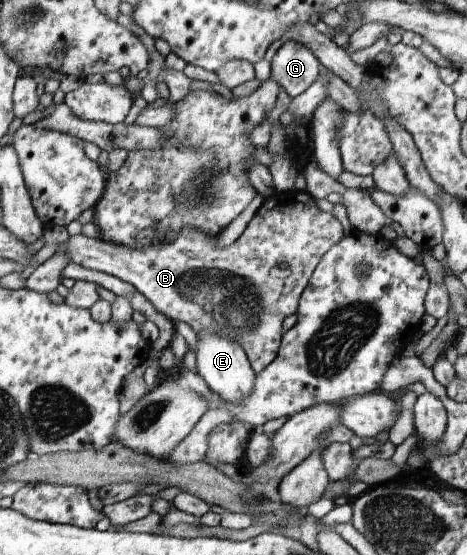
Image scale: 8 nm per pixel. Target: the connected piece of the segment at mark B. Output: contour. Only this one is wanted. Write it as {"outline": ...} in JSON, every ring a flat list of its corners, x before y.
{"outline":[[299,190,276,192,262,206,244,230,230,246,219,249,219,235,206,235,194,227,180,231,174,242,163,241,146,247,126,247,104,239,89,239,84,235,70,237,59,247,71,263,100,271,132,285,162,315,174,322,185,321,197,335,200,331,216,331,235,338,248,353,253,371,261,373,280,354,282,321,300,309,302,293,316,270,322,255,342,240,342,225,332,215,316,205,309,193]]}

